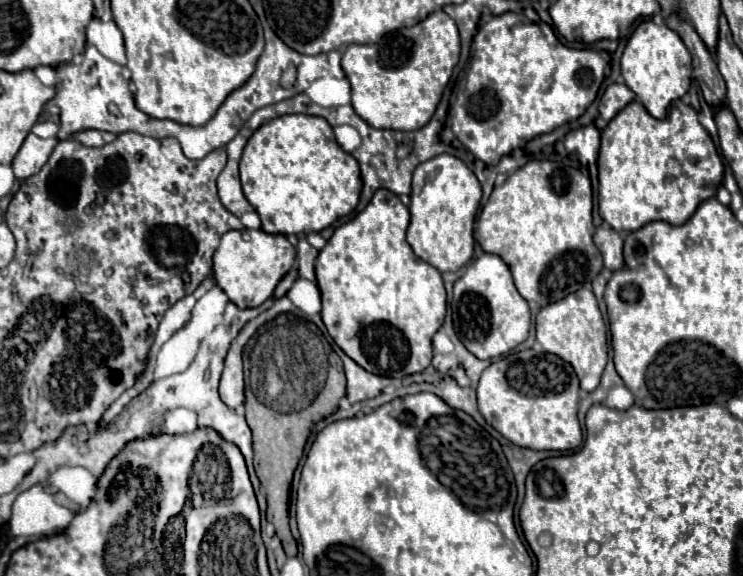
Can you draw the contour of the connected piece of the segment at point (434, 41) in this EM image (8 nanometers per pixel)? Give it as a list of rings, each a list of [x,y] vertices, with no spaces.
[[[435,10],[413,28],[383,36],[377,44],[351,44],[341,58],[341,68],[351,84],[353,110],[373,128],[423,128],[441,100],[459,52],[457,24],[443,10]]]

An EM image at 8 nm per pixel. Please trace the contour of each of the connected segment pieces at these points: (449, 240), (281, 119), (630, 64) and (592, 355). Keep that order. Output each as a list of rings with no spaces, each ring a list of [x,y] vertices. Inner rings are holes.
[[[441,154],[421,162],[413,174],[411,192],[411,224],[407,228],[407,242],[413,252],[435,266],[439,272],[457,272],[473,258],[473,222],[479,212],[481,184],[463,160]]]
[[[283,114],[261,124],[243,150],[239,174],[243,194],[261,216],[263,230],[269,234],[305,236],[309,232],[321,232],[335,220],[351,214],[357,208],[361,194],[357,160],[335,142],[333,128],[325,118],[309,114]]]
[[[645,20],[637,26],[623,50],[621,74],[625,78],[625,84],[643,102],[647,112],[653,118],[665,118],[669,104],[673,100],[679,100],[689,90],[691,54],[671,28],[667,28],[665,24],[655,24],[653,20]]]
[[[581,288],[553,304],[547,304],[539,310],[535,328],[537,342],[543,346],[543,350],[569,362],[581,380],[581,388],[585,392],[593,392],[607,364],[607,328],[593,292]]]

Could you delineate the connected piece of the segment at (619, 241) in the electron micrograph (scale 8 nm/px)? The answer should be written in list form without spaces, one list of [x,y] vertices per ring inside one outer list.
[[[601,224],[595,234],[593,234],[593,240],[597,244],[597,248],[601,250],[603,254],[603,262],[605,262],[605,268],[609,268],[611,272],[613,270],[619,270],[623,266],[623,238],[607,224]]]

